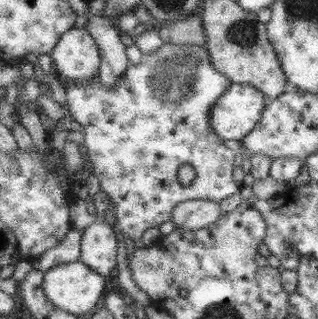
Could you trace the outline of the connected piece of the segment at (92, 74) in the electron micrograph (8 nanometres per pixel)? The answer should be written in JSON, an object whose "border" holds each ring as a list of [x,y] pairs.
{"border":[[[73,27],[59,39],[51,58],[64,82],[86,83],[99,76],[102,53],[86,27]]]}

